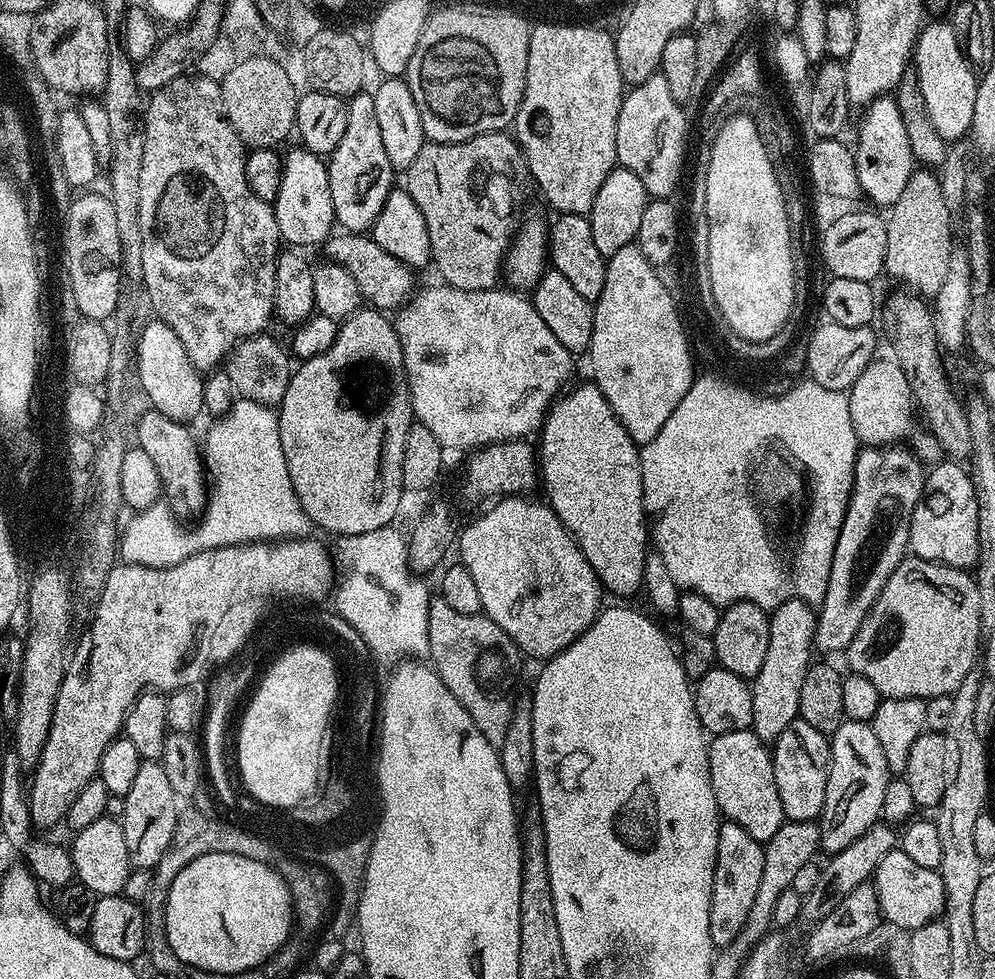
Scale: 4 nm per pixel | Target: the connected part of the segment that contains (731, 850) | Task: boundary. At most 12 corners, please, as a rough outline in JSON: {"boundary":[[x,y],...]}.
{"boundary":[[721,823],[710,938],[733,944],[762,883],[764,844]]}

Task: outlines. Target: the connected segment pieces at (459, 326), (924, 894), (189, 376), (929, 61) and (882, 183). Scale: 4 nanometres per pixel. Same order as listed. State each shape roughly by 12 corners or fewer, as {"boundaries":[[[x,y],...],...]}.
{"boundaries":[[[419,289],[394,316],[444,450],[527,437],[572,376],[527,295]],[[893,850],[878,862],[881,917],[907,930],[944,911],[939,871]],[[166,322],[134,340],[134,376],[155,411],[192,422],[204,376]],[[951,23],[914,49],[926,114],[945,142],[972,130],[978,76]],[[885,94],[863,109],[856,184],[898,202],[914,161],[906,122]]]}

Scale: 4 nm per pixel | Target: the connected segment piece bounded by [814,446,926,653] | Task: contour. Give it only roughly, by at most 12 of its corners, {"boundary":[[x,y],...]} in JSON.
{"boundary":[[864,446],[814,644],[847,650],[909,551],[926,468]]}

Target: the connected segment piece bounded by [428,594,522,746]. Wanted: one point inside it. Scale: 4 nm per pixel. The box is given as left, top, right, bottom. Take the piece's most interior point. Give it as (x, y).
(478, 662)

